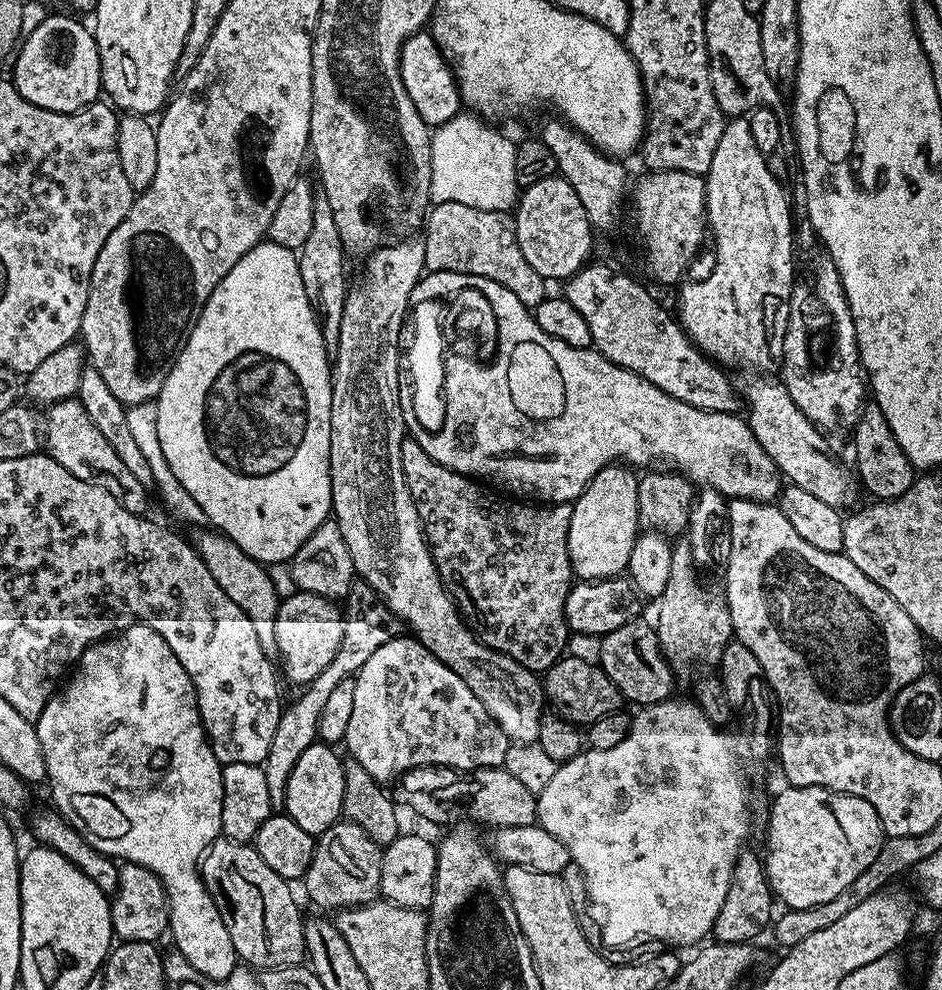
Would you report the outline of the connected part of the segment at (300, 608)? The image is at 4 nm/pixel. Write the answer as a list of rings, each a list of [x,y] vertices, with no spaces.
[[[297,591],[277,605],[275,638],[277,655],[282,660],[282,674],[294,684],[306,686],[334,660],[344,637],[341,607],[324,596]]]

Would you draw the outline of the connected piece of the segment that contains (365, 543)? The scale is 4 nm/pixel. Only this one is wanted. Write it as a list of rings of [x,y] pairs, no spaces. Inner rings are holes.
[[[416,238],[416,240],[408,240],[405,244],[392,244],[381,246],[363,261],[364,269],[360,272],[360,277],[351,281],[348,289],[348,297],[346,298],[346,306],[342,310],[342,334],[338,342],[338,354],[334,357],[334,367],[332,370],[332,409],[330,410],[330,482],[332,483],[332,511],[331,515],[336,521],[336,525],[342,530],[342,538],[346,542],[346,550],[350,550],[350,558],[354,562],[354,570],[356,576],[363,583],[372,587],[373,593],[396,615],[405,625],[408,624],[413,628],[415,639],[426,646],[426,650],[430,650],[430,654],[434,654],[446,666],[450,666],[450,670],[454,670],[454,674],[458,674],[458,678],[462,678],[462,682],[466,682],[466,686],[470,686],[470,690],[474,690],[474,694],[482,702],[482,706],[486,706],[486,710],[490,714],[490,718],[494,718],[494,722],[498,722],[500,729],[508,736],[509,741],[515,742],[517,745],[535,745],[540,739],[540,721],[546,715],[546,697],[544,694],[544,686],[541,677],[529,670],[526,666],[522,666],[518,662],[514,662],[514,658],[510,658],[501,652],[495,652],[492,648],[488,648],[480,641],[475,631],[471,632],[466,625],[460,621],[462,617],[461,609],[457,608],[455,600],[448,594],[447,588],[440,580],[440,573],[436,567],[436,562],[432,558],[432,550],[428,546],[427,540],[424,539],[424,527],[420,524],[420,515],[414,506],[414,498],[410,494],[410,490],[406,486],[406,478],[402,474],[402,458],[400,451],[402,450],[402,442],[406,438],[406,429],[404,427],[405,409],[400,409],[400,374],[402,378],[402,340],[400,344],[400,327],[405,327],[406,317],[410,312],[412,304],[412,291],[414,286],[419,282],[420,277],[425,275],[424,267],[424,241]]]

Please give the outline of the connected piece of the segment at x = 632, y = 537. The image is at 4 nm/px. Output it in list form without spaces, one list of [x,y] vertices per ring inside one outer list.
[[[619,463],[598,470],[572,504],[568,553],[573,573],[580,580],[609,580],[611,576],[621,575],[630,562],[630,550],[634,550],[639,523],[637,473]]]

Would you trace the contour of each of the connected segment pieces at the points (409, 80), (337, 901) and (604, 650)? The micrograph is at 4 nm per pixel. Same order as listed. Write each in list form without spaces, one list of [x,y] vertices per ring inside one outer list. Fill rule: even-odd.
[[[421,30],[406,38],[404,45],[400,47],[400,77],[422,122],[439,126],[450,122],[450,118],[461,115],[460,89],[448,61],[440,55],[440,48],[434,42],[431,31]]]
[[[338,822],[327,828],[317,839],[314,858],[306,870],[302,887],[320,908],[359,908],[380,896],[381,845],[374,843],[362,826]]]
[[[644,618],[626,622],[626,626],[618,626],[618,630],[603,636],[600,640],[598,663],[600,669],[610,678],[610,682],[618,686],[621,697],[627,703],[629,700],[635,706],[661,704],[673,695],[674,673],[664,657],[664,651],[660,649],[655,627],[649,621],[647,624]]]

